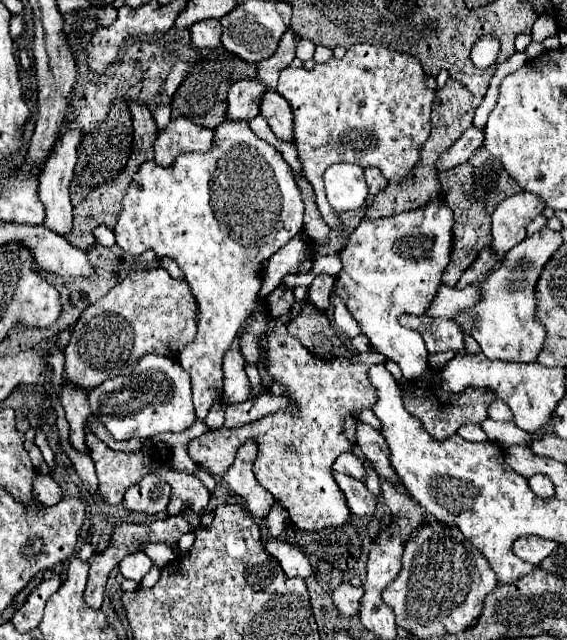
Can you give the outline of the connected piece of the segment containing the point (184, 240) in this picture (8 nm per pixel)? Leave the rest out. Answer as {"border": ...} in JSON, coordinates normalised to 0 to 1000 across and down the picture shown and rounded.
{"border":[[[395,189],[384,195],[384,202],[377,202],[370,239],[321,239],[307,248],[303,261],[286,261],[265,248],[240,267],[201,352],[205,380],[236,402],[268,389],[282,402],[307,405],[328,427],[328,439],[346,467],[349,517],[342,533],[325,539],[321,552],[314,552],[314,564],[339,589],[342,636],[353,655],[360,655],[370,633],[392,620],[392,561],[423,511],[434,511],[423,530],[427,555],[437,567],[455,570],[462,558],[459,530],[462,520],[469,520],[469,502],[476,498],[469,477],[451,473],[466,439],[455,427],[466,408],[533,361],[533,336],[536,317],[511,258],[480,227],[455,217],[434,189]]]}

